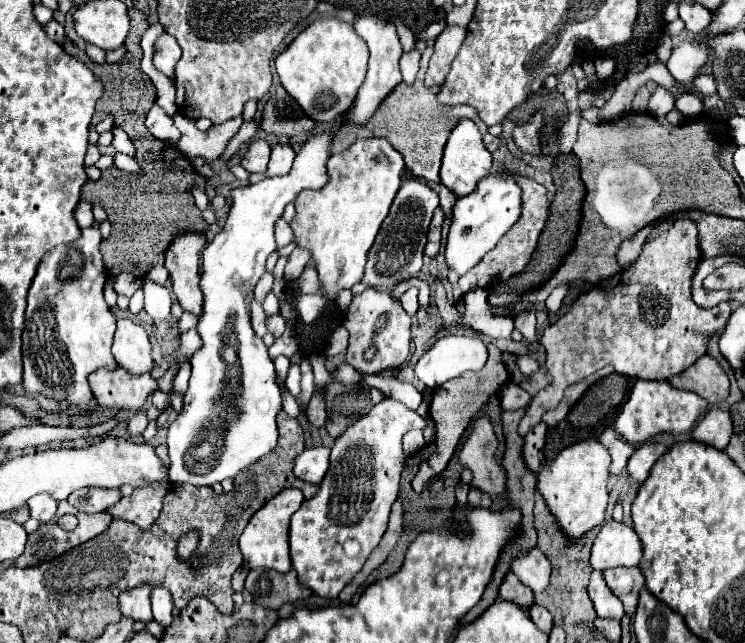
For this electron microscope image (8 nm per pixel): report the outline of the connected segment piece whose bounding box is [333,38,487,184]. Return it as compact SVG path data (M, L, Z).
M433 38L427 40L427 50L423 52L421 58L421 68L417 74L417 80L407 86L407 84L399 84L377 108L375 116L363 124L363 126L345 126L341 130L341 134L337 134L335 144L333 144L333 154L347 150L353 142L361 140L361 138L373 138L373 136L381 136L385 140L389 140L405 158L405 166L413 176L425 178L425 180L433 180L433 184L439 184L439 168L441 168L441 156L443 156L443 148L447 144L449 132L453 130L453 124L457 124L457 120L461 118L471 118L477 126L479 132L485 134L487 126L485 122L479 118L477 110L473 106L445 106L439 104L437 94L441 90L441 86L425 86L423 78L427 72L427 62L433 54Z

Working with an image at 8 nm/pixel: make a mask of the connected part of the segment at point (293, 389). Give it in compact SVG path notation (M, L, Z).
M295 364L291 366L289 376L287 376L287 388L295 398L299 398L299 394L301 394L301 370Z

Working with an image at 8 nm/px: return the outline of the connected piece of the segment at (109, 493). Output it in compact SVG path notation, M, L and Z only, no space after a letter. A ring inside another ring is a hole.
M81 488L81 490L73 492L67 498L67 502L71 506L75 506L79 512L97 514L97 512L105 512L107 508L117 504L119 498L121 498L121 492L117 488L113 488L113 490L107 490L107 488Z

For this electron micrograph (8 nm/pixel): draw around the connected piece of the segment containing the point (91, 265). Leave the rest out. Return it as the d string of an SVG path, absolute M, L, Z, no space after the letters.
M97 226L81 228L81 238L73 244L61 244L49 250L37 266L35 278L27 296L25 310L25 330L23 330L23 388L25 394L49 394L51 398L63 398L67 404L75 404L79 412L89 410L93 404L93 394L87 376L97 368L115 368L111 354L115 316L103 300L103 286L107 280L107 270L99 252L101 232Z

